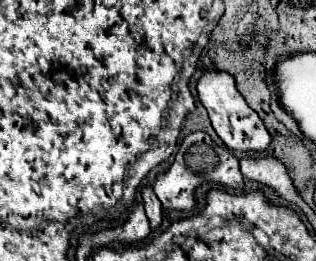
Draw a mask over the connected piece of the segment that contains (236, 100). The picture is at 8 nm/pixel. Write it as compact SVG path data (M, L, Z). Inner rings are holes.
M206 72L200 80L198 80L198 98L200 102L206 106L208 116L212 120L212 126L218 134L218 138L236 152L266 152L270 148L270 132L266 130L262 118L248 106L248 102L244 100L244 96L238 92L234 78L226 72Z

